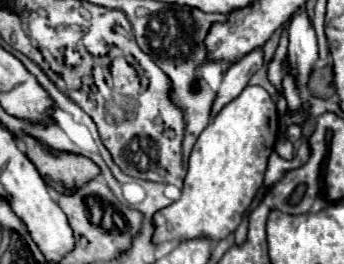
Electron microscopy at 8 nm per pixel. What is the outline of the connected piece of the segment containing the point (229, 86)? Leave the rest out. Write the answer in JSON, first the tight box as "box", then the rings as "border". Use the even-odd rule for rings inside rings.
{"box":[214,48,264,116],"border":[[[258,48],[228,68],[214,98],[214,116],[246,88],[250,76],[256,74],[262,68],[262,64],[264,64],[262,50]]]}

